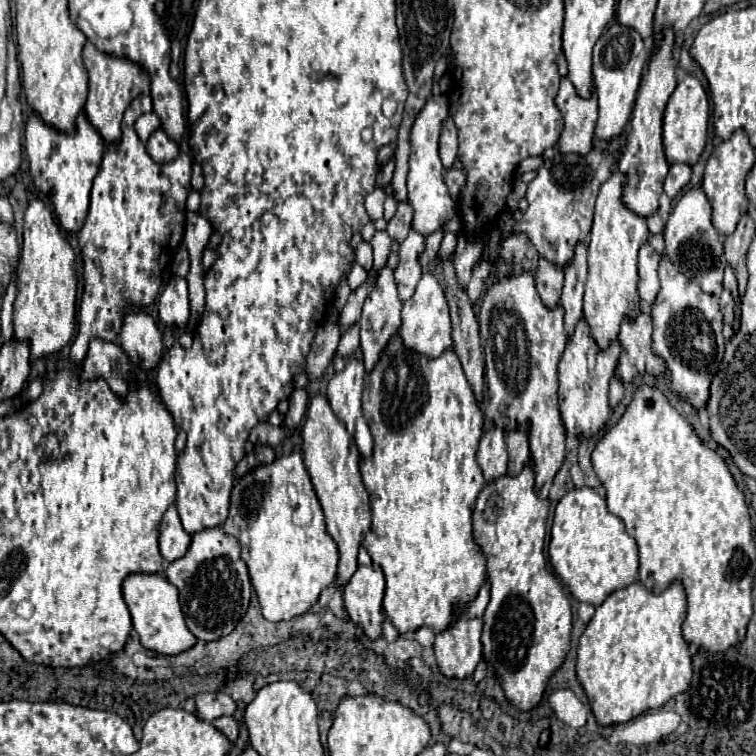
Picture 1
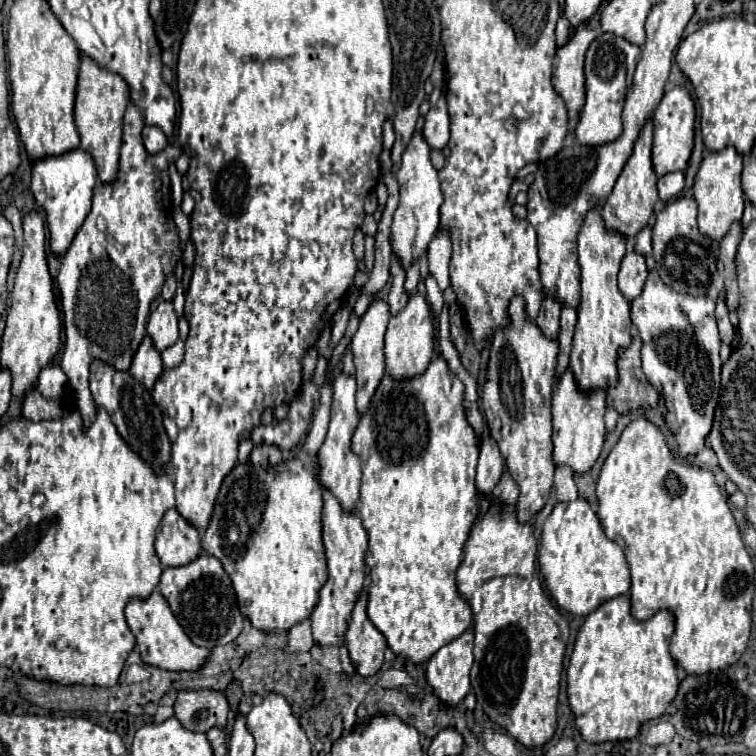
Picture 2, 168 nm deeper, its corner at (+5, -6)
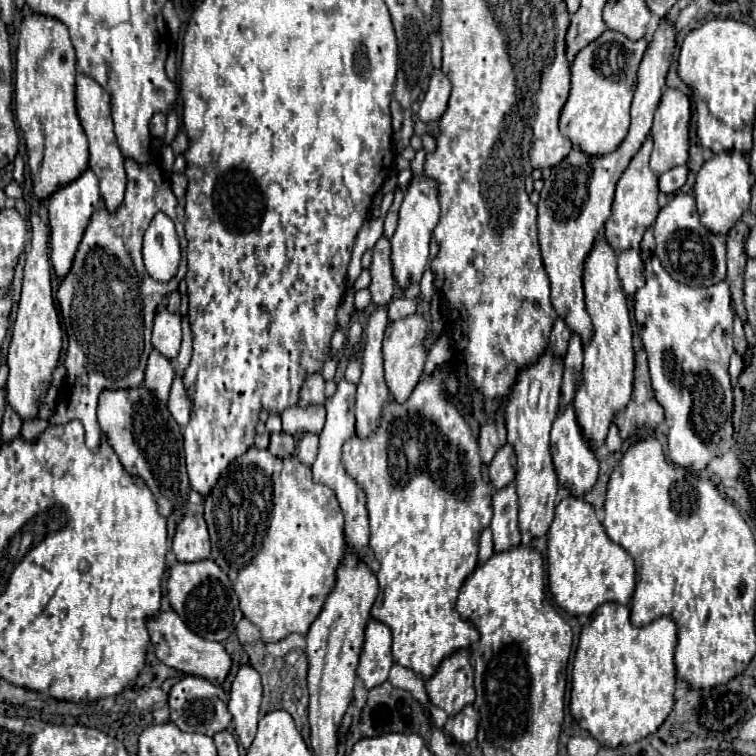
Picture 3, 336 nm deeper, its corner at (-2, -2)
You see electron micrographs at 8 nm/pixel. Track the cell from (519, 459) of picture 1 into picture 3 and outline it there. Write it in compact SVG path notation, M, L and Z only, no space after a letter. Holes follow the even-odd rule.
M514 484L494 492L494 516L490 530L494 534L494 552L504 552L520 544L518 530L518 494Z

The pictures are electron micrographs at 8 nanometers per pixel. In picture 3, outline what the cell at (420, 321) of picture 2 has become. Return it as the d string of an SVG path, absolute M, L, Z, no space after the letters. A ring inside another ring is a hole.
M412 314L408 318L392 322L392 324L388 324L388 328L384 332L384 344L382 344L384 378L386 378L392 398L396 402L406 402L408 394L412 394L416 382L420 382L420 378L422 378L422 368L426 362L426 352L424 352L422 340L426 334L428 334L428 324L420 314Z

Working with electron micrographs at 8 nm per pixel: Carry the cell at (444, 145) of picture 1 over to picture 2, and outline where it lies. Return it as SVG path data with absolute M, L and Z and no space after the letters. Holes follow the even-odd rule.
M435 90L429 96L431 110L425 116L425 126L423 126L423 136L429 142L431 148L443 150L449 144L449 116L447 116L447 100L445 96Z

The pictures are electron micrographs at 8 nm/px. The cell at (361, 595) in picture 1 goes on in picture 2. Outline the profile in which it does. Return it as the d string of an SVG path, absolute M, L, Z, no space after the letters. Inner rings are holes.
M363 590L355 602L355 608L351 612L351 620L347 624L345 642L349 648L349 656L361 676L373 676L379 672L379 668L383 664L383 652L387 648L387 640L369 622L367 590Z

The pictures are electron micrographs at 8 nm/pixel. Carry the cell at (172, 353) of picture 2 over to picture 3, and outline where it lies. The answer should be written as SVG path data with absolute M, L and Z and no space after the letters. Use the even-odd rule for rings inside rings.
M176 376L174 384L172 384L170 398L168 398L168 410L180 426L188 424L188 420L190 420L190 400L188 400L188 394L186 394L186 388L184 388L180 376Z

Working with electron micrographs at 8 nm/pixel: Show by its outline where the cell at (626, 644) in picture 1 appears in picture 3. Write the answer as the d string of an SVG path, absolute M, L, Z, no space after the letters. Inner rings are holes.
M606 602L594 610L580 632L580 642L574 654L572 690L570 690L570 714L582 730L590 732L602 746L618 748L634 744L648 734L654 734L666 720L674 706L674 648L676 648L676 624L672 618L662 616L648 626L636 628L630 624L628 606Z

